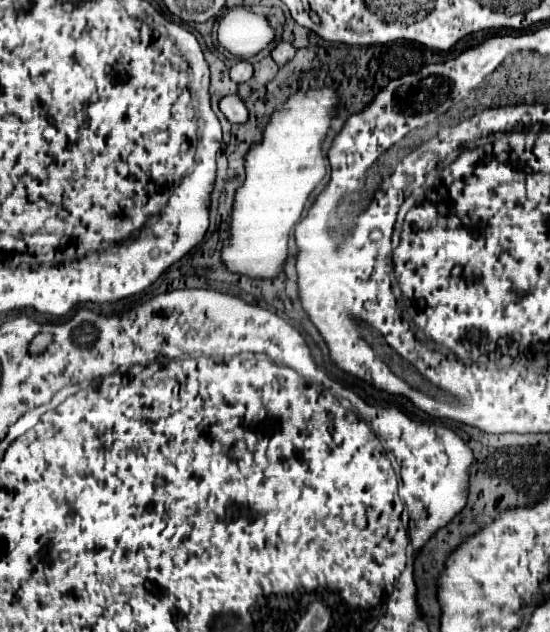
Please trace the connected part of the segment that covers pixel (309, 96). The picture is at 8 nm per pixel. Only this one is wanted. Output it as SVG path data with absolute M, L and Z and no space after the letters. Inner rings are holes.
M324 87L292 93L282 109L276 109L270 115L262 139L252 143L244 155L246 181L234 195L230 237L224 241L220 251L226 271L270 281L284 269L288 259L288 237L294 223L300 221L308 197L326 175L328 163L322 153L322 139L330 131L330 123L336 117L338 107L338 93Z

